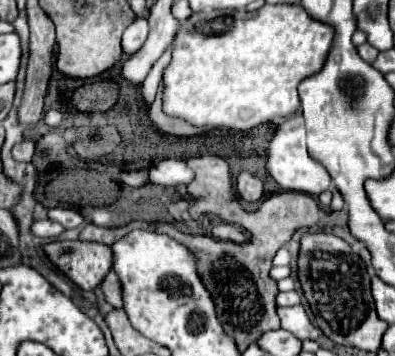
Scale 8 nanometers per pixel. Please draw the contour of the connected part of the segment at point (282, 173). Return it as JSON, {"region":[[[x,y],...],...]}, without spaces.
{"region":[[[297,115],[293,119],[287,119],[273,135],[269,147],[267,147],[267,169],[271,177],[285,189],[285,191],[301,191],[309,195],[321,195],[323,191],[331,189],[329,173],[319,165],[313,163],[305,149],[305,123],[303,117]]]}

